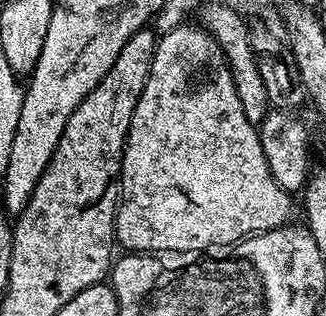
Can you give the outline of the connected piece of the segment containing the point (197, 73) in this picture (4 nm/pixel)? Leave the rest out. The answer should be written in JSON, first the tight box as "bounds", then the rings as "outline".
{"bounds":[115,24,292,254],"outline":[[[183,24],[164,36],[160,35],[155,46],[149,78],[145,82],[145,90],[141,90],[141,98],[137,98],[137,106],[133,110],[133,118],[127,131],[127,145],[123,147],[123,169],[119,171],[119,203],[115,209],[115,239],[118,247],[123,247],[123,250],[131,254],[203,252],[206,248],[223,247],[226,249],[246,240],[248,236],[257,236],[260,232],[268,232],[292,223],[291,200],[292,193],[277,186],[273,174],[269,174],[269,162],[265,162],[265,154],[261,150],[259,129],[249,122],[249,118],[245,118],[245,110],[241,106],[241,98],[237,98],[237,86],[233,82],[231,67],[222,46],[206,28],[194,28],[191,24]]]}

